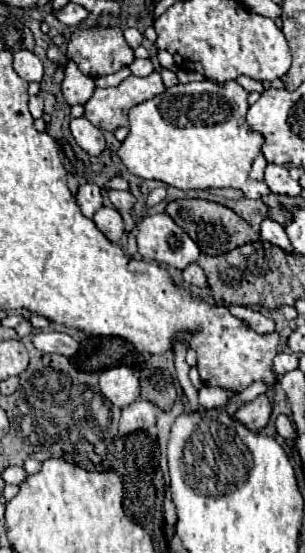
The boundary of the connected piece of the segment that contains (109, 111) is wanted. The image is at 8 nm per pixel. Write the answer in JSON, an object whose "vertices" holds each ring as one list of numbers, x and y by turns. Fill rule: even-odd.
{"vertices":[[158,72,146,78,128,76,114,88,96,88,94,96,84,104,84,116,98,128,114,132,120,126,128,126,128,110,144,100,162,94,166,88]]}

